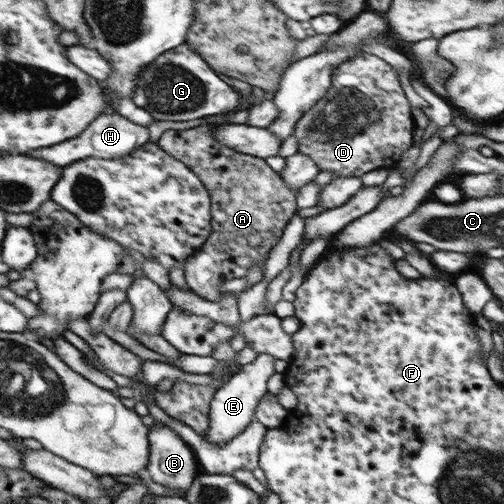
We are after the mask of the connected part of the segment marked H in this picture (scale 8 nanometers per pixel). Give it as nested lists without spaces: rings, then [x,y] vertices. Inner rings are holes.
[[[117,112],[110,114],[102,113],[97,116],[78,136],[61,142],[48,148],[37,148],[36,152],[30,152],[28,157],[42,159],[46,162],[63,167],[84,158],[122,158],[134,150],[138,150],[143,144],[149,142],[150,133],[148,127],[132,123],[132,121],[121,116]]]

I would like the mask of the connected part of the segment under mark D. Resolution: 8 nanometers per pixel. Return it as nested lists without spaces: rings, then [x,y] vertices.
[[[368,52],[358,53],[333,70],[332,84],[328,92],[302,115],[295,126],[293,135],[298,141],[298,154],[312,158],[321,171],[332,172],[333,178],[361,177],[366,172],[377,168],[397,167],[402,154],[414,145],[416,128],[410,103],[404,95],[394,67]]]

